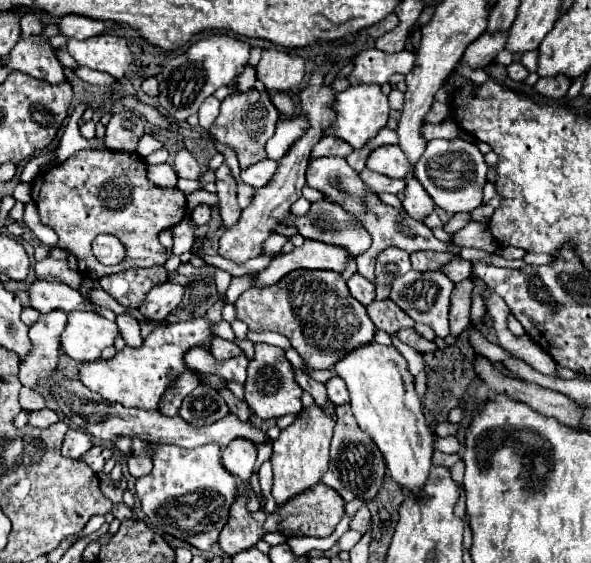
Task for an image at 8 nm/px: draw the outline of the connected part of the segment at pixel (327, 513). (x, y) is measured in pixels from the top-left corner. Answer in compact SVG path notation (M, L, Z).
M316 484L310 490L302 492L300 496L294 496L294 500L286 502L276 510L278 514L278 528L284 536L316 536L326 538L334 532L336 524L344 516L344 500L340 494L324 484Z

